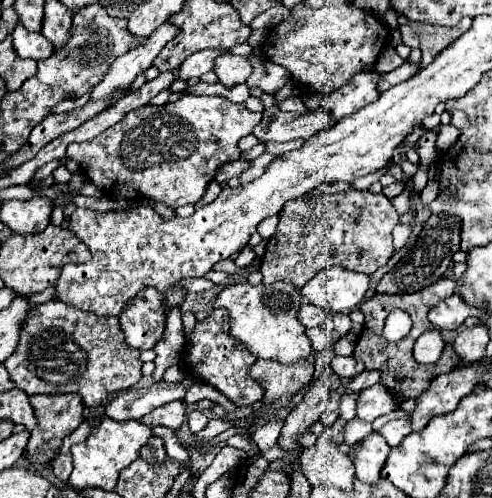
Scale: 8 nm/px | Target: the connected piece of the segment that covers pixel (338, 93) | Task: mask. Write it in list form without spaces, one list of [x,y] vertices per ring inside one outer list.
[[[362,71],[356,77],[352,77],[346,85],[330,93],[324,101],[322,107],[328,109],[332,121],[340,121],[346,115],[356,113],[364,105],[376,101],[380,97],[378,91],[378,71]]]

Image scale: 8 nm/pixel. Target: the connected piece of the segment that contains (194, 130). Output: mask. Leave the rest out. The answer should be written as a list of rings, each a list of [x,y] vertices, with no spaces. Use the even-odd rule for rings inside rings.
[[[182,93],[178,101],[166,105],[142,105],[118,121],[118,125],[102,131],[98,137],[84,143],[70,143],[66,157],[78,161],[86,177],[110,197],[122,199],[154,199],[172,209],[182,205],[194,205],[206,191],[206,185],[214,179],[214,173],[220,165],[234,161],[240,155],[238,141],[244,135],[250,135],[252,129],[260,123],[262,113],[246,109],[244,103],[232,103],[220,95],[192,95]]]

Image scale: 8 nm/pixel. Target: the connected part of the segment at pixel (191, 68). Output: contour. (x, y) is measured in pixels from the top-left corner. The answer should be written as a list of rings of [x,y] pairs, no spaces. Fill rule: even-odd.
[[[206,49],[200,53],[190,55],[186,61],[182,61],[182,65],[178,67],[178,79],[188,81],[192,77],[200,77],[204,73],[208,73],[214,67],[214,57],[220,55],[222,51],[216,49]]]

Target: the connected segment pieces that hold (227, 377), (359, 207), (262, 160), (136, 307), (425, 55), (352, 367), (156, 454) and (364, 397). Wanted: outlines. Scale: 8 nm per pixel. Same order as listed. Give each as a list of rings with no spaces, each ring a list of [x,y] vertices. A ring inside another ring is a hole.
[[[214,309],[204,323],[196,323],[196,331],[192,335],[186,335],[186,339],[188,339],[188,351],[184,355],[186,375],[202,377],[204,383],[224,393],[238,407],[246,407],[262,399],[264,391],[256,381],[248,377],[248,369],[257,358],[252,353],[248,353],[244,347],[240,347],[236,339],[230,337],[230,317],[226,309]],[[244,389],[250,389],[250,391],[244,391]]]
[[[350,189],[346,193],[336,195],[322,195],[314,199],[294,199],[284,205],[280,211],[280,223],[276,233],[270,237],[266,245],[266,255],[262,257],[260,271],[264,275],[264,283],[272,285],[276,281],[294,283],[298,287],[304,287],[320,269],[326,269],[330,265],[342,265],[352,271],[360,271],[366,275],[372,275],[376,269],[388,263],[392,257],[392,229],[400,223],[400,215],[390,203],[390,199],[382,193],[372,195],[370,191],[356,191]]]
[[[264,153],[260,157],[257,157],[251,162],[251,166],[248,170],[240,174],[240,182],[247,184],[252,182],[259,174],[263,174],[266,167],[275,159],[270,153]]]
[[[148,287],[120,315],[120,327],[132,349],[152,349],[160,341],[166,327],[165,302],[162,293]]]
[[[464,17],[456,27],[438,27],[430,23],[414,23],[414,21],[400,21],[400,33],[404,45],[414,45],[422,51],[420,67],[430,65],[434,57],[446,49],[446,45],[452,45],[462,33],[466,33],[472,25],[470,17]]]
[[[336,355],[334,361],[332,361],[332,367],[334,367],[334,371],[336,371],[340,377],[348,377],[348,379],[352,379],[354,375],[358,375],[358,373],[364,371],[362,361],[360,361],[360,359],[354,359],[352,355],[350,355],[350,357]]]
[[[152,435],[152,437],[148,439],[148,443],[142,447],[140,457],[142,457],[144,461],[150,461],[150,463],[164,463],[164,461],[168,461],[168,455],[166,455],[162,437]]]
[[[380,383],[372,385],[370,389],[364,389],[358,393],[358,401],[356,401],[356,417],[362,421],[372,423],[376,417],[382,417],[386,413],[390,413],[394,407],[392,395],[386,391],[386,387],[382,387]]]

